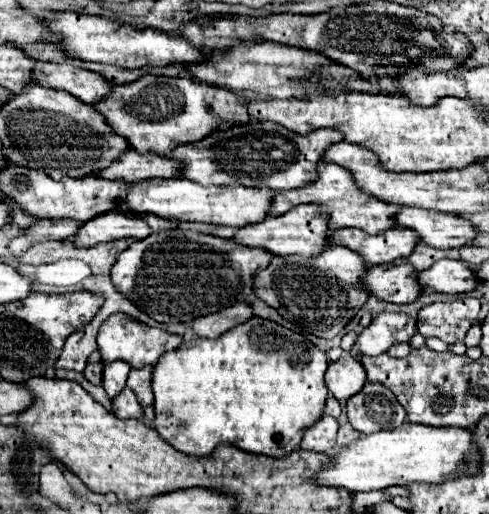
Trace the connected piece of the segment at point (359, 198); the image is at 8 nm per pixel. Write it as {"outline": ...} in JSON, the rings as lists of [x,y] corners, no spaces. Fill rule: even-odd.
{"outline":[[[329,162],[319,164],[319,178],[315,182],[311,182],[303,188],[281,192],[271,206],[271,214],[273,216],[285,214],[287,210],[291,210],[299,204],[325,206],[331,214],[329,226],[333,230],[337,230],[337,228],[359,228],[367,234],[381,234],[383,230],[389,230],[391,226],[395,226],[395,214],[401,210],[399,206],[391,206],[379,198],[371,198],[371,194],[365,194],[363,190],[359,190],[359,186],[355,186],[355,178],[351,178],[351,172],[347,168],[343,168],[343,166],[339,168],[337,164],[329,164]]]}

